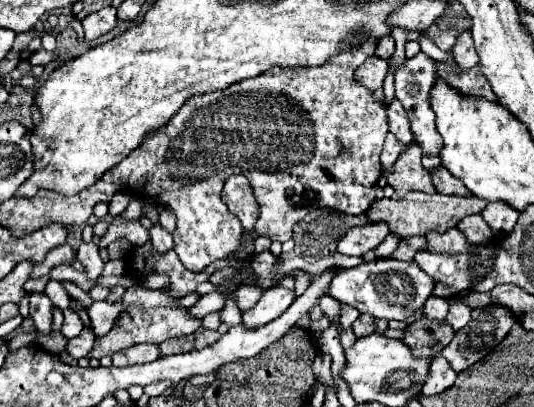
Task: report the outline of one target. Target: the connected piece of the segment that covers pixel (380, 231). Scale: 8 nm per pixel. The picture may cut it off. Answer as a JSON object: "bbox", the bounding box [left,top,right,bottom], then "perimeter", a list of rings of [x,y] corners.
{"bbox":[336,224,388,256],"perimeter":[[[366,224],[360,228],[350,228],[346,236],[338,242],[336,252],[348,256],[364,256],[368,250],[374,250],[388,236],[386,224]]]}

